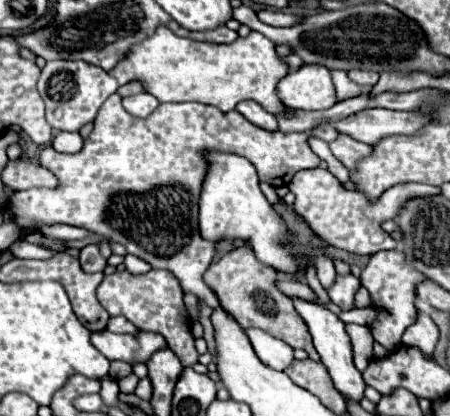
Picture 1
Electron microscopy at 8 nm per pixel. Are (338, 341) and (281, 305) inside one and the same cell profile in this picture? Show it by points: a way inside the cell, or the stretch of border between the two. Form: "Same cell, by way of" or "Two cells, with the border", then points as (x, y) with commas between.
Two cells, with the border (293, 298), (295, 309), (303, 318), (306, 326), (308, 326), (314, 348), (319, 354), (319, 361)

